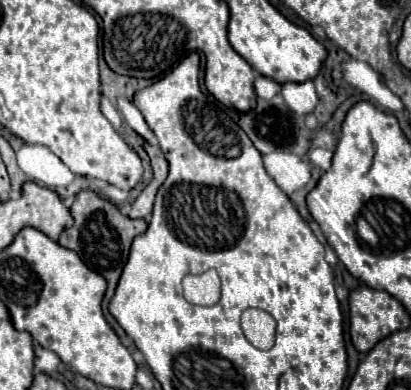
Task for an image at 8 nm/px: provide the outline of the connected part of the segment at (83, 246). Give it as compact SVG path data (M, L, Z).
M80 191L70 207L70 213L74 217L74 225L62 231L58 243L66 249L76 251L88 269L102 275L108 281L108 297L112 297L126 265L132 239L146 233L146 223L144 219L124 217L116 205L98 197L94 191Z

